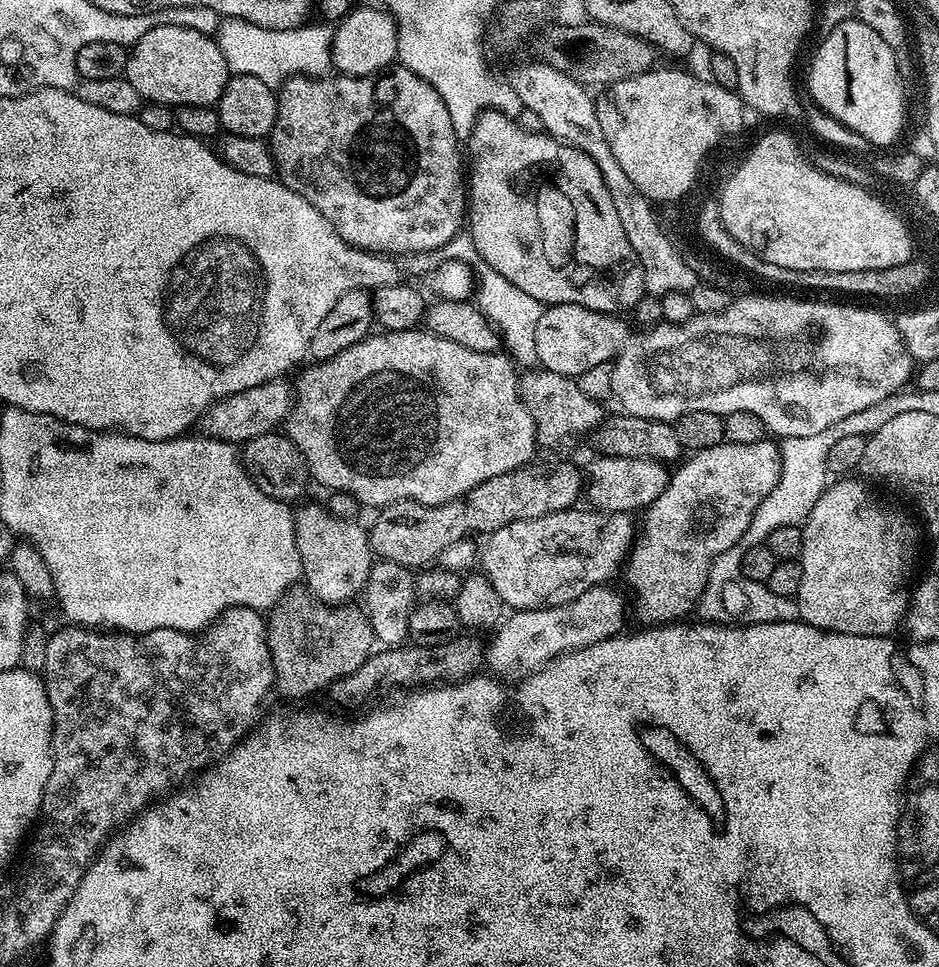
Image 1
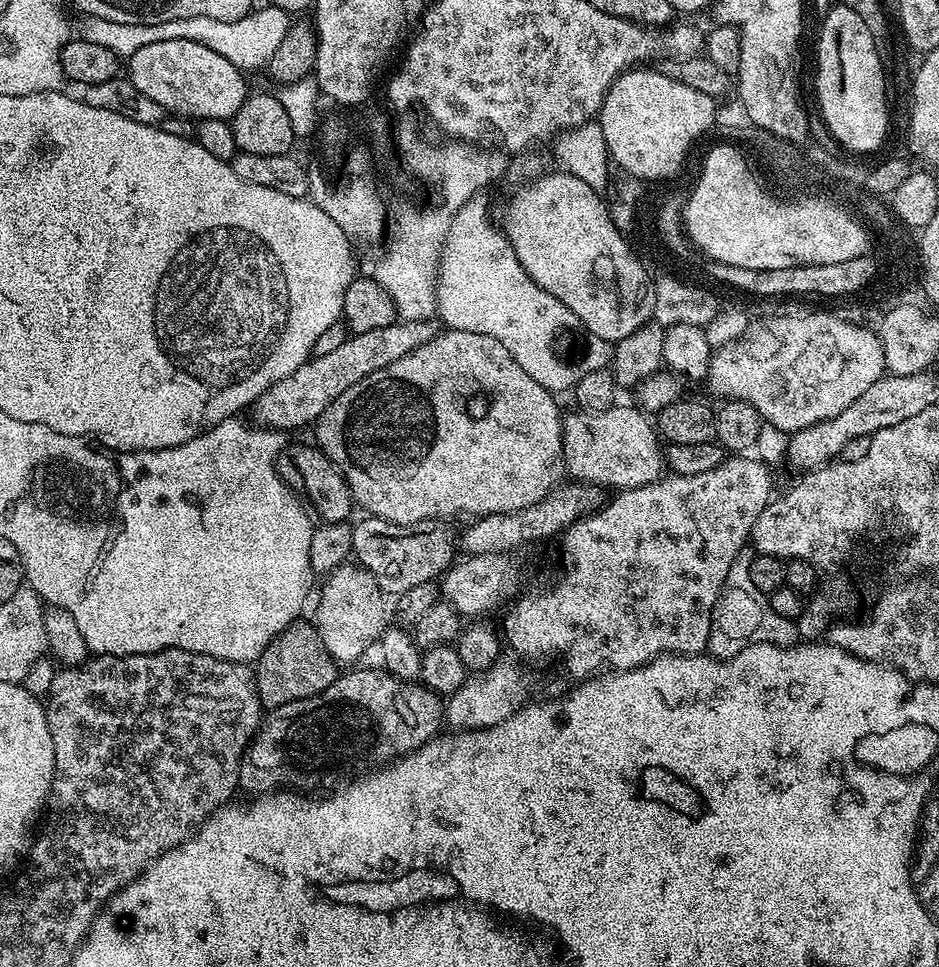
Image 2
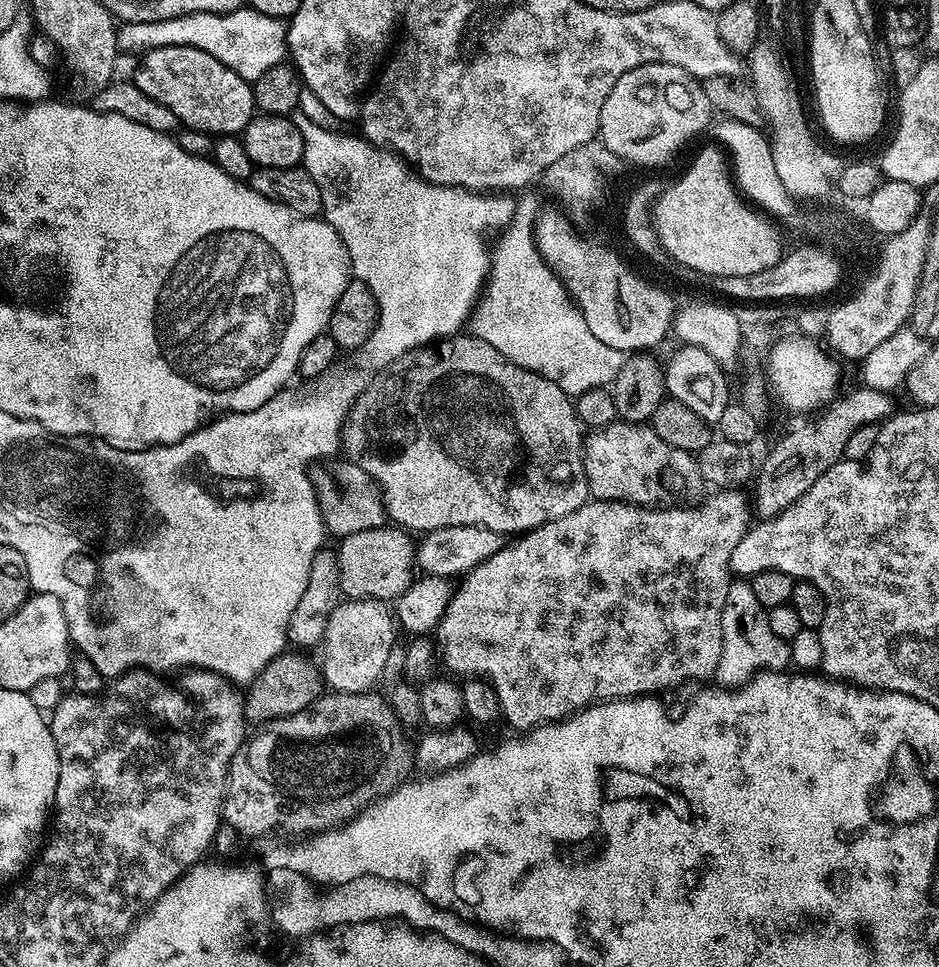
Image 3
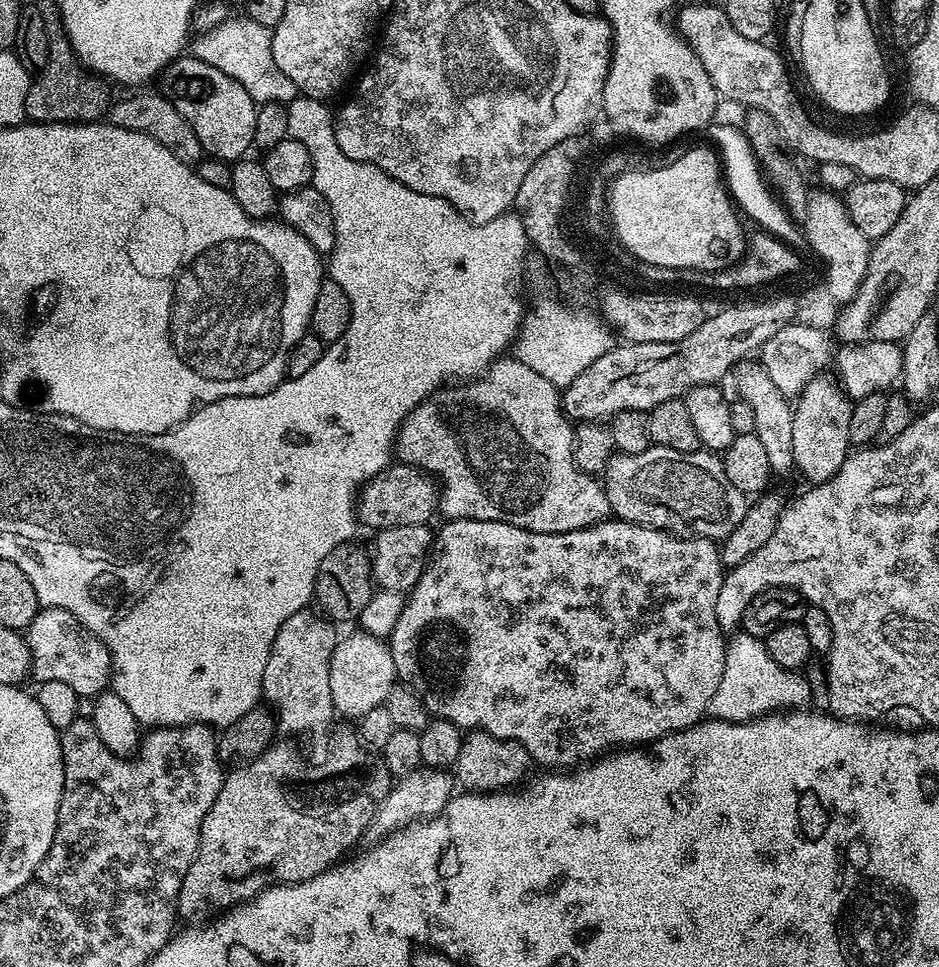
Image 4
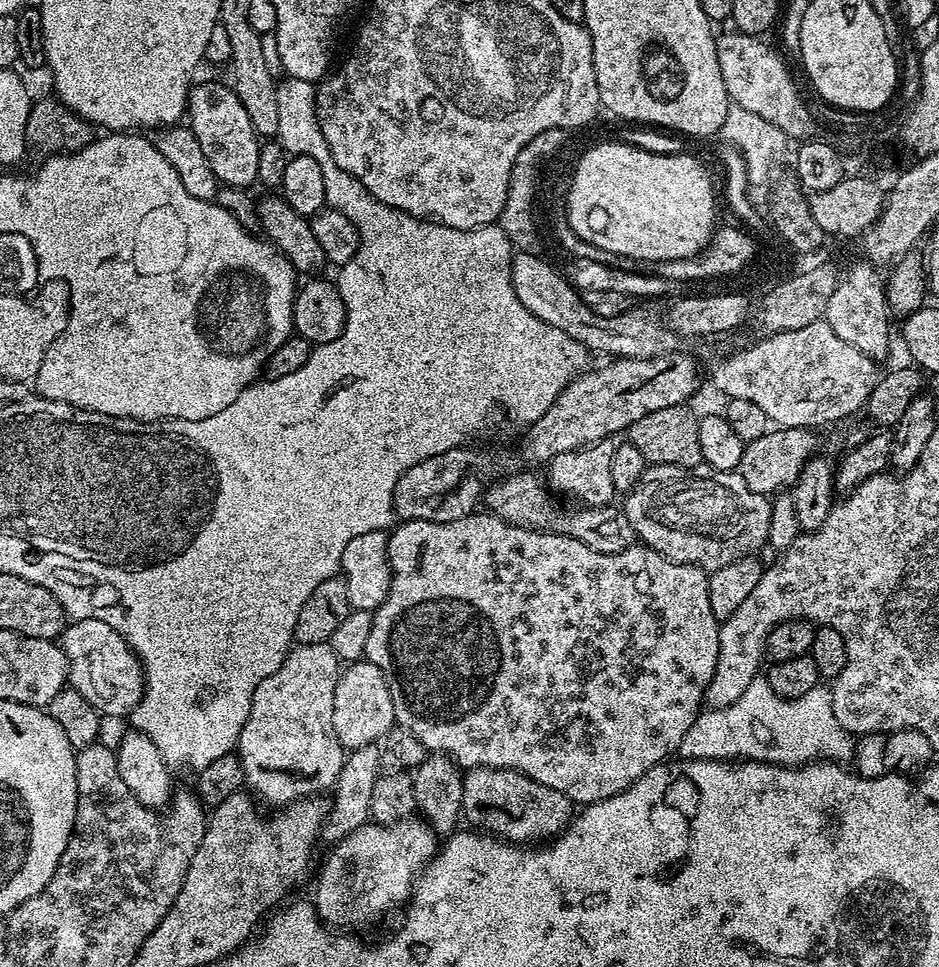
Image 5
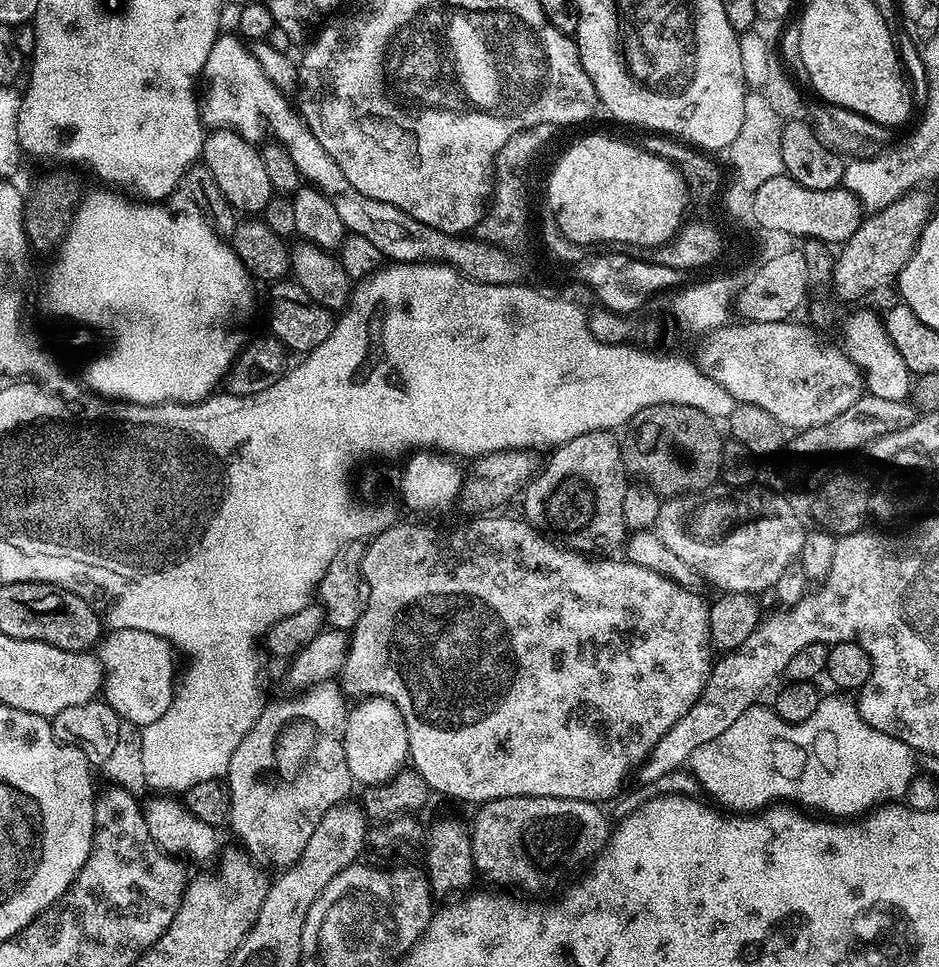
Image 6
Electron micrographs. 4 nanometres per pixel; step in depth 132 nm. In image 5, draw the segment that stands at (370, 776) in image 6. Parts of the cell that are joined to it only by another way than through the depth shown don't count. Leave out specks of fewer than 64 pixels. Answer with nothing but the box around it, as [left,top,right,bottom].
[334,662,397,750]

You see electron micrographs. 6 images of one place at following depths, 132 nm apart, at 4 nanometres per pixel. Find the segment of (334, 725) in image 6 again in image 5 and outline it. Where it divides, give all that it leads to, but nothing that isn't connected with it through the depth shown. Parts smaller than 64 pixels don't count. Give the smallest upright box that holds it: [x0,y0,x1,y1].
[238,643,346,806]

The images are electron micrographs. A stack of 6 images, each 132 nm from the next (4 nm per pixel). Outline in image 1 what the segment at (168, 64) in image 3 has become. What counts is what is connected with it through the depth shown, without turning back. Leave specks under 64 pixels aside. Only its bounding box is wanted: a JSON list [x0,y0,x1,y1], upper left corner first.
[123,26,230,108]

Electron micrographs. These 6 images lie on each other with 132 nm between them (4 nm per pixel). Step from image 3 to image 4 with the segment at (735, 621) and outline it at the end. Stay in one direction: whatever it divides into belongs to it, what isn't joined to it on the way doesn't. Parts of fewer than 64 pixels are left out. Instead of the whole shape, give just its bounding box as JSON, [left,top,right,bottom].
[707,630,812,720]

